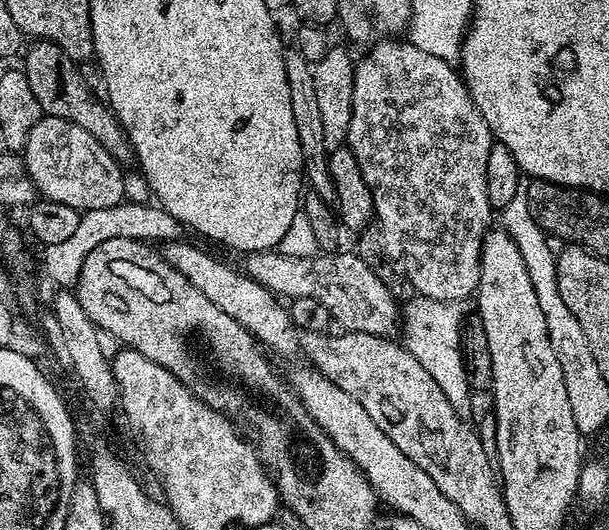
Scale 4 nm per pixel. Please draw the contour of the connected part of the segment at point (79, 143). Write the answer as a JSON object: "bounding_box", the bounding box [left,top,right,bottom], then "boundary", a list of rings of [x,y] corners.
{"bounding_box":[23,115,125,211],"boundary":[[[45,115],[31,129],[23,150],[25,169],[36,188],[48,200],[78,211],[115,207],[122,204],[125,193],[125,177],[116,159],[89,131],[74,121]]]}

